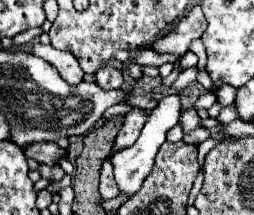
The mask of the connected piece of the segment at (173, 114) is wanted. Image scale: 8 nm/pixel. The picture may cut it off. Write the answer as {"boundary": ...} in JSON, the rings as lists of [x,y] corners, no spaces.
{"boundary":[[[165,95],[165,97],[161,97],[157,107],[151,111],[145,127],[141,129],[139,139],[129,149],[123,149],[123,151],[119,151],[119,153],[115,153],[111,157],[111,163],[115,167],[115,181],[117,181],[117,187],[119,187],[119,195],[131,197],[131,195],[135,195],[139,191],[141,183],[147,179],[147,175],[153,169],[155,153],[165,143],[167,131],[179,121],[179,115],[181,115],[181,99],[179,99],[179,95]]]}

